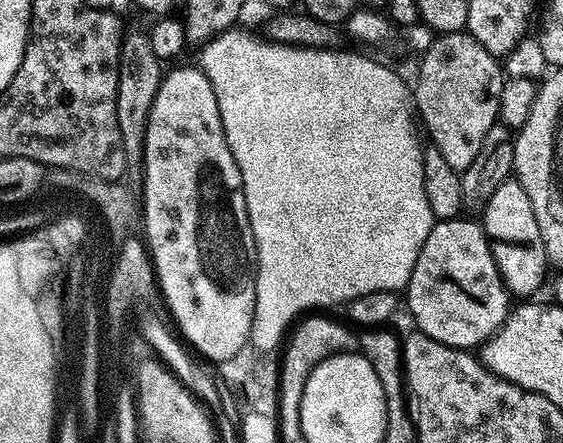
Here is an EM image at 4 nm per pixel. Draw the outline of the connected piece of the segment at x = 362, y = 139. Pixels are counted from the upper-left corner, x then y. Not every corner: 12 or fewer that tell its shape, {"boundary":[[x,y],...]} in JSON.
{"boundary":[[233,26],[214,86],[250,343],[407,289],[434,217],[410,88]]}

